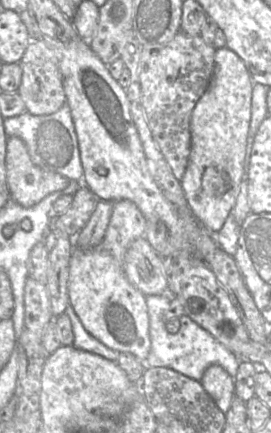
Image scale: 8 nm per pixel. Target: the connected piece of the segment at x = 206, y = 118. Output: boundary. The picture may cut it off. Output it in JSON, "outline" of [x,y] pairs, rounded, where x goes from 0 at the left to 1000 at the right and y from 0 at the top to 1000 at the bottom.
{"outline":[[[834,109],[797,113],[779,187],[708,256],[705,353],[668,430],[712,497],[779,538],[827,520],[897,416],[934,194],[867,120]]]}

